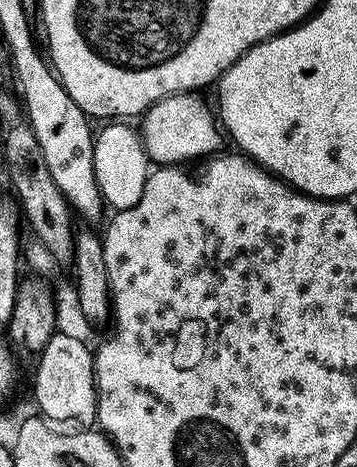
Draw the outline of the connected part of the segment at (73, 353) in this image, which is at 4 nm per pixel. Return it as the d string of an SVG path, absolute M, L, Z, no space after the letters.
M56 333L50 341L42 348L43 356L39 359L39 368L35 371L35 403L39 406L38 414L42 418L50 421L52 424L59 423L79 423L75 425L91 425L99 418L99 390L97 389L97 381L95 380L95 351L87 348L79 339L74 339L71 335L63 335L64 333Z

